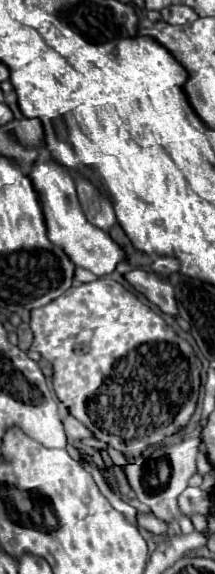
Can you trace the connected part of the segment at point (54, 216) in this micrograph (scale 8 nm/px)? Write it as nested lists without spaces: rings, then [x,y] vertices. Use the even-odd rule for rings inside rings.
[[[34,162],[28,176],[34,184],[38,198],[40,198],[40,206],[44,212],[50,242],[60,246],[76,266],[86,268],[86,270],[94,272],[96,276],[104,276],[104,274],[114,272],[116,264],[120,260],[124,260],[124,252],[108,236],[108,232],[92,226],[84,218],[84,212],[80,210],[80,204],[76,198],[76,188],[74,188],[74,182],[72,182],[68,170],[56,162]]]

